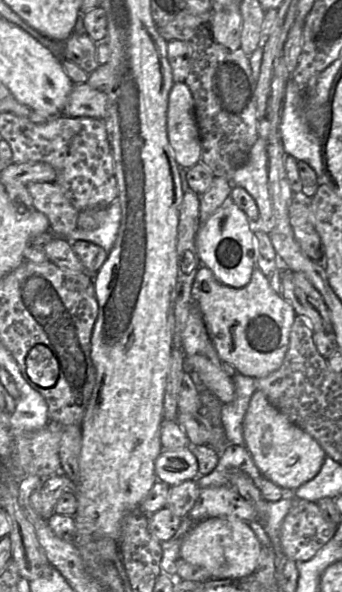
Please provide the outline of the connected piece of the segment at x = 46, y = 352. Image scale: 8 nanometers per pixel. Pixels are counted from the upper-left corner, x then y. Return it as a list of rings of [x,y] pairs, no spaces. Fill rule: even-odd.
[[[37,344],[26,357],[27,374],[40,387],[55,385],[59,375],[59,364],[53,352],[43,344]]]

